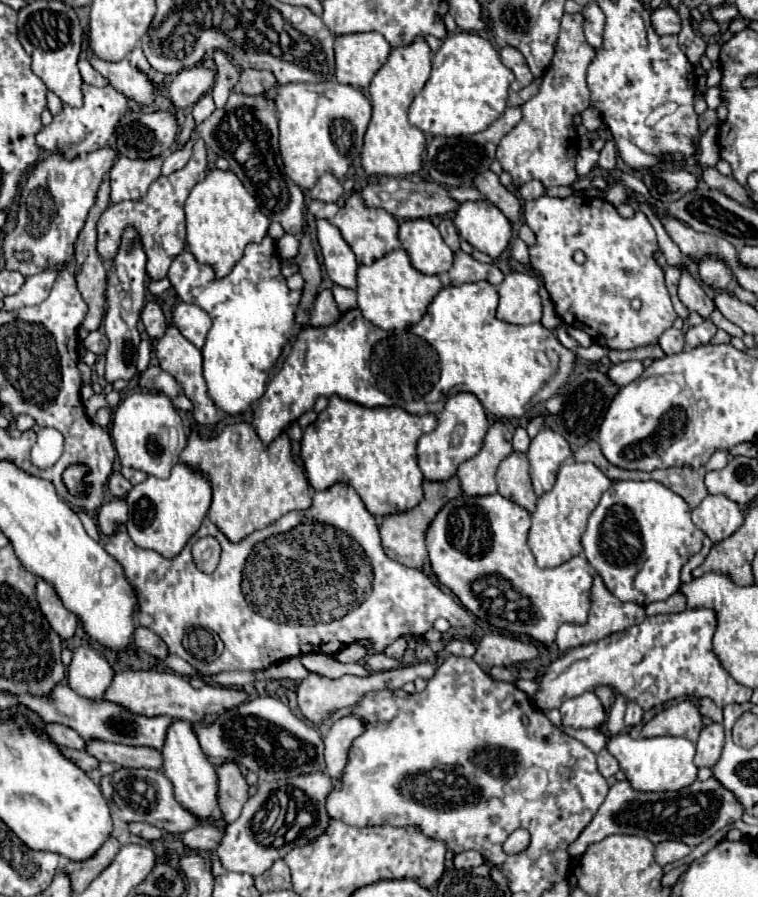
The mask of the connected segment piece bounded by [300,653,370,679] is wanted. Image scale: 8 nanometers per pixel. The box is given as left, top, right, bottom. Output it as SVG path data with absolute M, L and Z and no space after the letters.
M322 653L302 655L300 661L308 671L318 673L322 677L330 677L330 679L338 679L338 677L344 677L344 675L356 675L356 677L368 677L370 675L370 671L360 663L344 665L344 663L336 661L334 657L328 657L328 655L322 655Z

